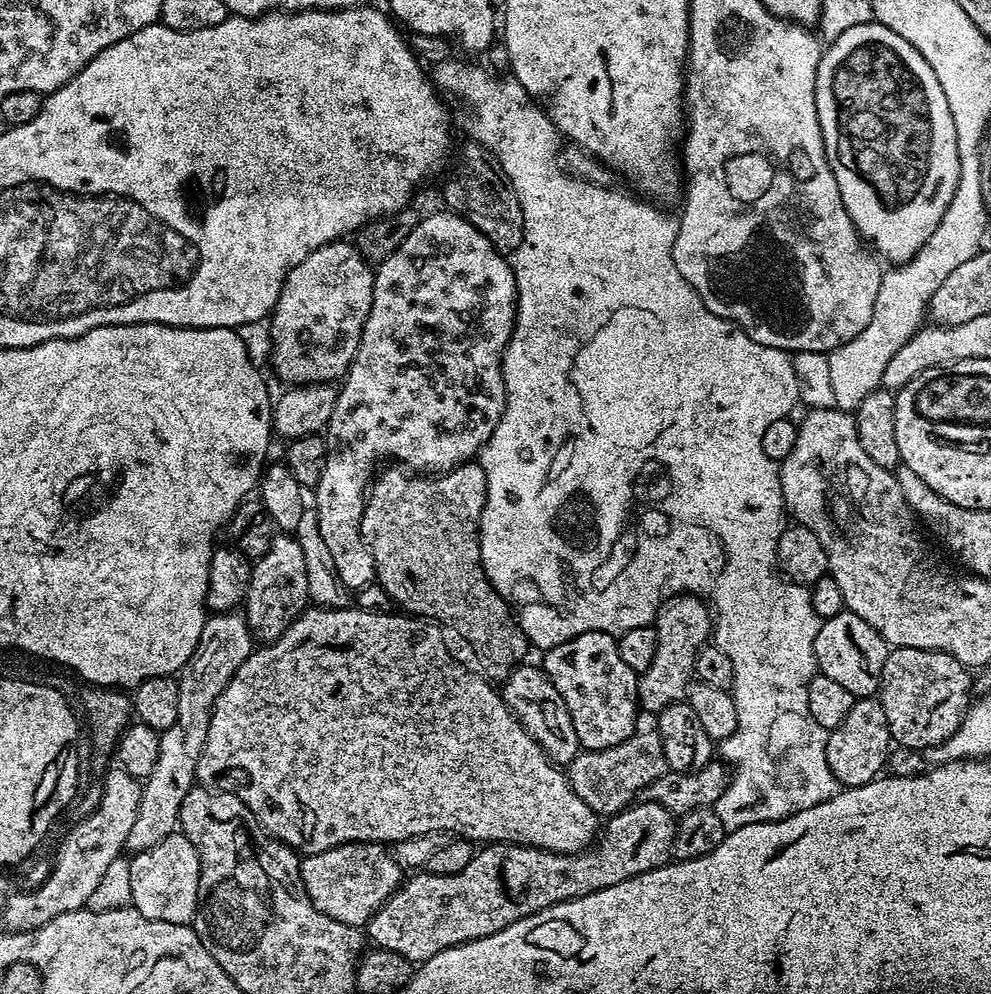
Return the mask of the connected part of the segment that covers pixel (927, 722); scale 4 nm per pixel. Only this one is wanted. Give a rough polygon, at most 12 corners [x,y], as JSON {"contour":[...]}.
{"contour":[[932,648],[889,651],[878,699],[901,748],[964,721],[974,680]]}

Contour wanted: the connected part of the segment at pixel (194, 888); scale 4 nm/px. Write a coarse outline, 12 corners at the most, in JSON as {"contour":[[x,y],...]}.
{"contour":[[181,832],[130,859],[132,906],[188,924],[200,859]]}

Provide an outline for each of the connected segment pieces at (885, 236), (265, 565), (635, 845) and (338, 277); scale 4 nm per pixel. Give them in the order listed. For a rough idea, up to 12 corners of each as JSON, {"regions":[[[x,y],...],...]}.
{"regions":[[[886,26],[823,49],[824,153],[905,264],[958,186],[930,62]],[[277,534],[252,564],[242,615],[276,642],[309,607],[308,560]],[[649,800],[587,852],[492,842],[403,881],[366,925],[411,962],[669,859]],[[349,241],[288,271],[270,316],[284,386],[347,373],[374,294]]]}

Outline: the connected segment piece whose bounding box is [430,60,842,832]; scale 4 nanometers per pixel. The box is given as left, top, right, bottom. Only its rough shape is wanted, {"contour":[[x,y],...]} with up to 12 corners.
{"contour":[[440,60],[528,260],[480,562],[529,645],[699,594],[734,666],[722,826],[842,786],[822,621],[776,569],[792,356],[680,221]]}

